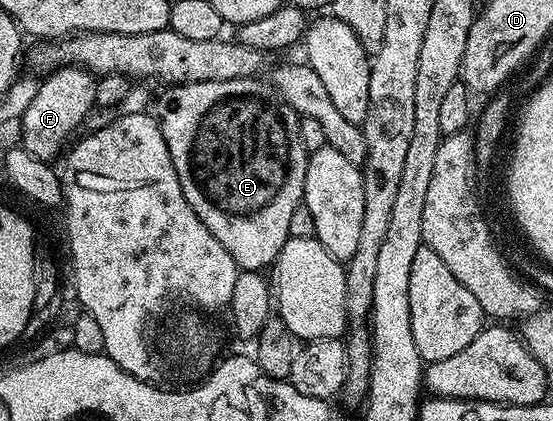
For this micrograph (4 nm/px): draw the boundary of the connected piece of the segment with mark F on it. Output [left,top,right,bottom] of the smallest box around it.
[19,66,97,160]

